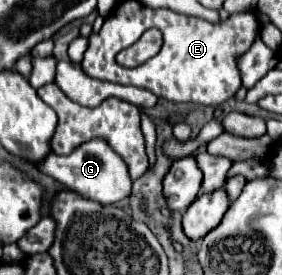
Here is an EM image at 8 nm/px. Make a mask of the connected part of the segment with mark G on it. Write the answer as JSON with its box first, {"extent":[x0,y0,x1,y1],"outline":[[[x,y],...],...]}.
{"extent":[38,139,132,205],"outline":[[[104,139],[86,141],[86,143],[78,145],[78,149],[74,149],[70,155],[50,153],[38,165],[38,169],[42,173],[54,177],[56,181],[68,185],[70,189],[78,191],[86,199],[98,201],[102,205],[120,203],[120,201],[128,199],[130,193],[132,193],[132,179],[130,179],[126,161],[122,161],[122,157],[118,157],[118,153],[114,153],[114,149],[110,149],[110,145]]]}

